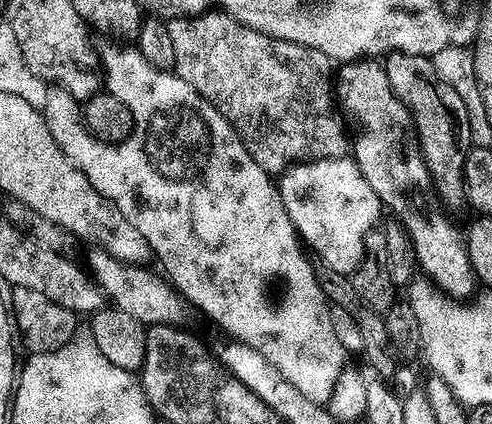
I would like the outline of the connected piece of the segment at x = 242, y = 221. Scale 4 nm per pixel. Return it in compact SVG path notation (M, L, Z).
M110 45L114 46L101 47L100 50L104 86L109 94L116 96L116 100L120 100L120 104L124 104L124 108L128 108L128 112L132 112L134 130L125 142L117 144L100 142L87 130L85 121L80 117L79 103L72 100L69 94L54 92L51 93L48 104L44 107L44 115L48 128L51 129L52 136L55 137L56 144L60 146L72 164L88 178L91 185L96 188L96 192L100 196L106 197L111 205L123 213L128 223L132 224L132 227L144 236L147 247L152 252L154 249L159 264L166 269L164 274L170 286L187 303L190 301L192 305L199 306L220 329L230 333L227 335L233 341L248 344L248 348L256 348L256 352L260 352L260 356L264 356L264 360L268 360L268 364L272 364L278 369L280 376L284 376L284 380L288 380L288 384L292 384L292 388L300 388L300 392L304 392L304 396L308 396L308 400L323 404L329 403L332 392L336 388L336 376L340 376L343 366L347 365L348 353L342 346L340 338L336 336L336 328L333 326L330 315L332 303L327 297L323 279L320 274L314 271L315 263L312 261L311 255L304 249L302 239L298 237L296 228L288 216L288 208L284 208L284 200L278 191L277 181L252 157L242 135L235 130L234 124L229 122L192 84L188 84L188 80L184 80L176 72L158 70L152 64L148 64L148 60L144 60L144 56L133 45Z

